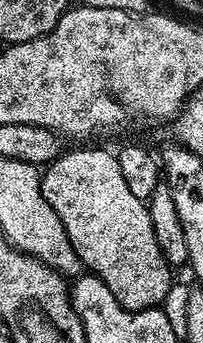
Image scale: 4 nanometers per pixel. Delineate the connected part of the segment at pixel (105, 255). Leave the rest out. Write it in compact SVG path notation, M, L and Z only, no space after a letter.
M65 149L56 159L43 167L40 176L42 196L62 220L66 236L78 256L81 267L101 278L114 292L114 300L128 310L151 310L161 305L160 301L172 290L173 267L168 265L162 248L154 236L154 224L145 199L133 196L126 188L126 180L118 169L115 153L108 150L68 150Z

